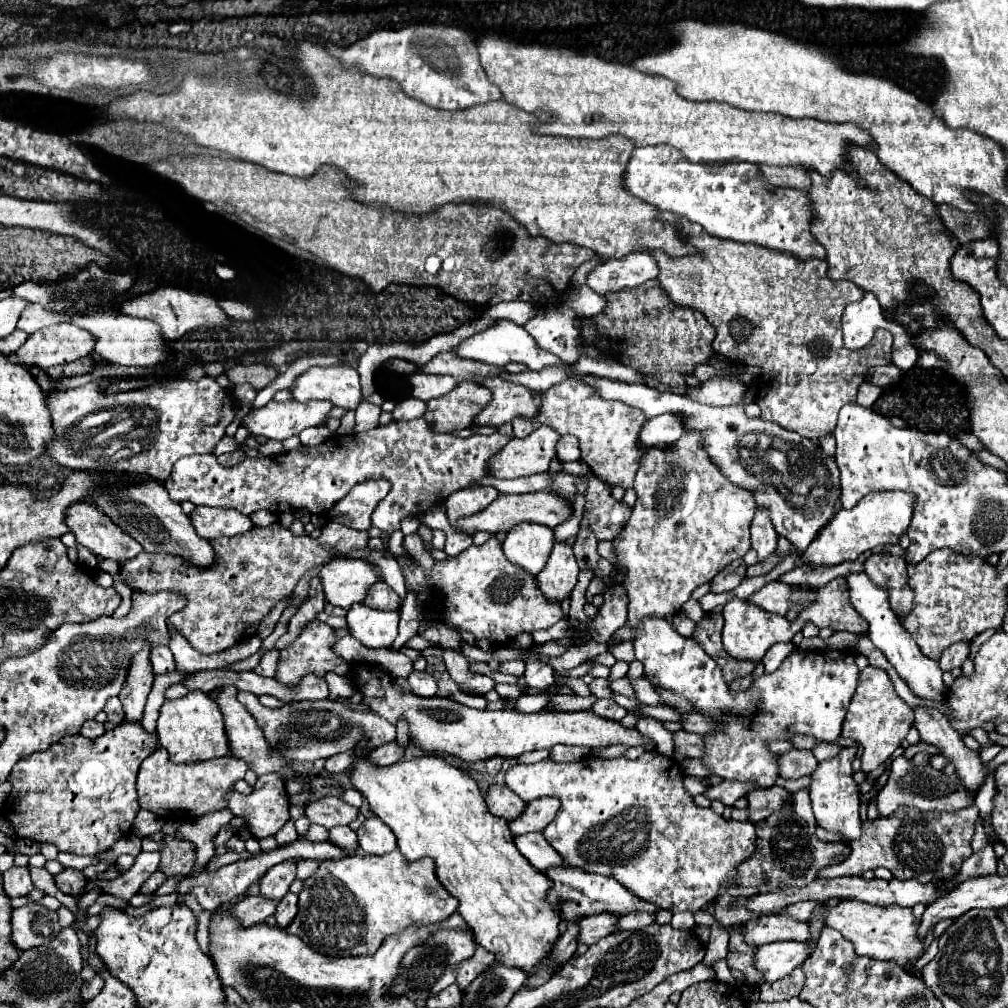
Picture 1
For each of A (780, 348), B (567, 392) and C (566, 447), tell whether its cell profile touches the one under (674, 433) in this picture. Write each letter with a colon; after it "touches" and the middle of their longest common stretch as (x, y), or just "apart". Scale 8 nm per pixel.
A: apart
B: touches (640, 437)
C: apart

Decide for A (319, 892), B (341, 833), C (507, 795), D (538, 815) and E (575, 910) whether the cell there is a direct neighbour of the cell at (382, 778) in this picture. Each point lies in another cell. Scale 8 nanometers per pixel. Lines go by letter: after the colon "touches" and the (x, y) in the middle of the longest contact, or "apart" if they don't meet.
A: touches (435, 874)
B: apart
C: touches (491, 812)
D: touches (509, 830)
E: touches (548, 900)

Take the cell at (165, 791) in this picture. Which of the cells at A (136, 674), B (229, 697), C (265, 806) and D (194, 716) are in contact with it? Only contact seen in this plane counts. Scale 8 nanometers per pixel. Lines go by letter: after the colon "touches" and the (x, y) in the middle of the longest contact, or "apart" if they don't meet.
A: apart
B: touches (242, 759)
C: touches (222, 797)
D: touches (190, 761)

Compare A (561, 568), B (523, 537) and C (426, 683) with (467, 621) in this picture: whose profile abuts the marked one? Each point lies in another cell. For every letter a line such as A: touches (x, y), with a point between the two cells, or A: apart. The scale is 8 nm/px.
A: touches (543, 594)
B: touches (514, 563)
C: apart

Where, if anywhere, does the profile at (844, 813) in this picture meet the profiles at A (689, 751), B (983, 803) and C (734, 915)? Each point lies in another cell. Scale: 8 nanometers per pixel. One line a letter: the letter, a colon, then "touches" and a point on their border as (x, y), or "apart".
A: apart
B: apart
C: touches (811, 807)

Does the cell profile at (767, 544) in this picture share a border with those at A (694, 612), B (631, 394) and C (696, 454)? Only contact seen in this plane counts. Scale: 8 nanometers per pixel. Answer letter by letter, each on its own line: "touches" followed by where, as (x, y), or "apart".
A: apart
B: touches (769, 517)
C: touches (749, 528)

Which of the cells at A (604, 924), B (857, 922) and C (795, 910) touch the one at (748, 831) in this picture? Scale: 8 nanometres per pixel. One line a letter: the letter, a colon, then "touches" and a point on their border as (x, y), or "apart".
A: apart
B: apart
C: apart

